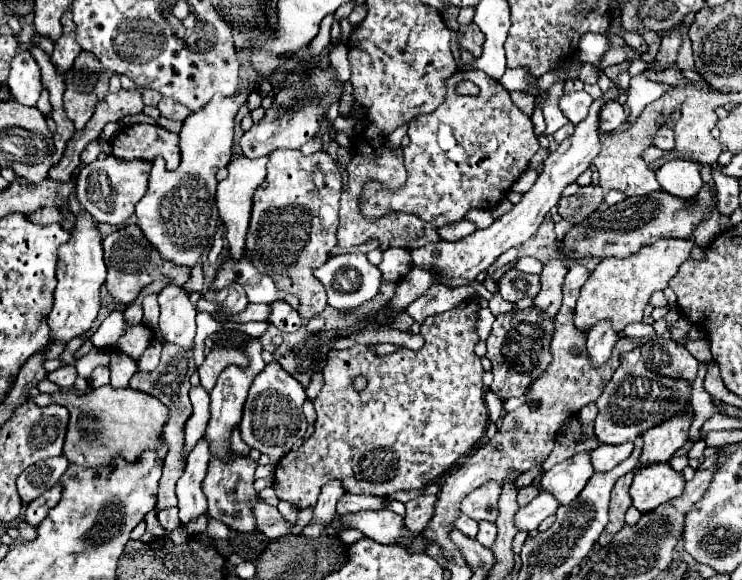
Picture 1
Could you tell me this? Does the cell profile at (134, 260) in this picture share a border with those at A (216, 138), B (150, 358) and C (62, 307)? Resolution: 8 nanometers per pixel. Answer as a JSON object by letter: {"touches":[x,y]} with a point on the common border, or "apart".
{"A":{"touches":[157,251]},"B":"apart","C":{"touches":[104,262]}}

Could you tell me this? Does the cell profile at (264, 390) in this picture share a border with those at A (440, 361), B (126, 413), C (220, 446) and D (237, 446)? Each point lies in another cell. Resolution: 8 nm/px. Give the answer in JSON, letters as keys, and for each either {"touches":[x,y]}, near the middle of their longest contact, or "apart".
{"A":{"touches":[282,457]},"B":"apart","C":{"touches":[247,394]},"D":{"touches":[242,438]}}

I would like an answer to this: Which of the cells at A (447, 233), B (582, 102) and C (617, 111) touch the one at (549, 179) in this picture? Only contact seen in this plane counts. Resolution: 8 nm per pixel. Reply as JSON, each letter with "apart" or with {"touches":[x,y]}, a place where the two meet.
{"A":{"touches":[458,239]},"B":{"touches":[586,114]},"C":{"touches":[600,112]}}

